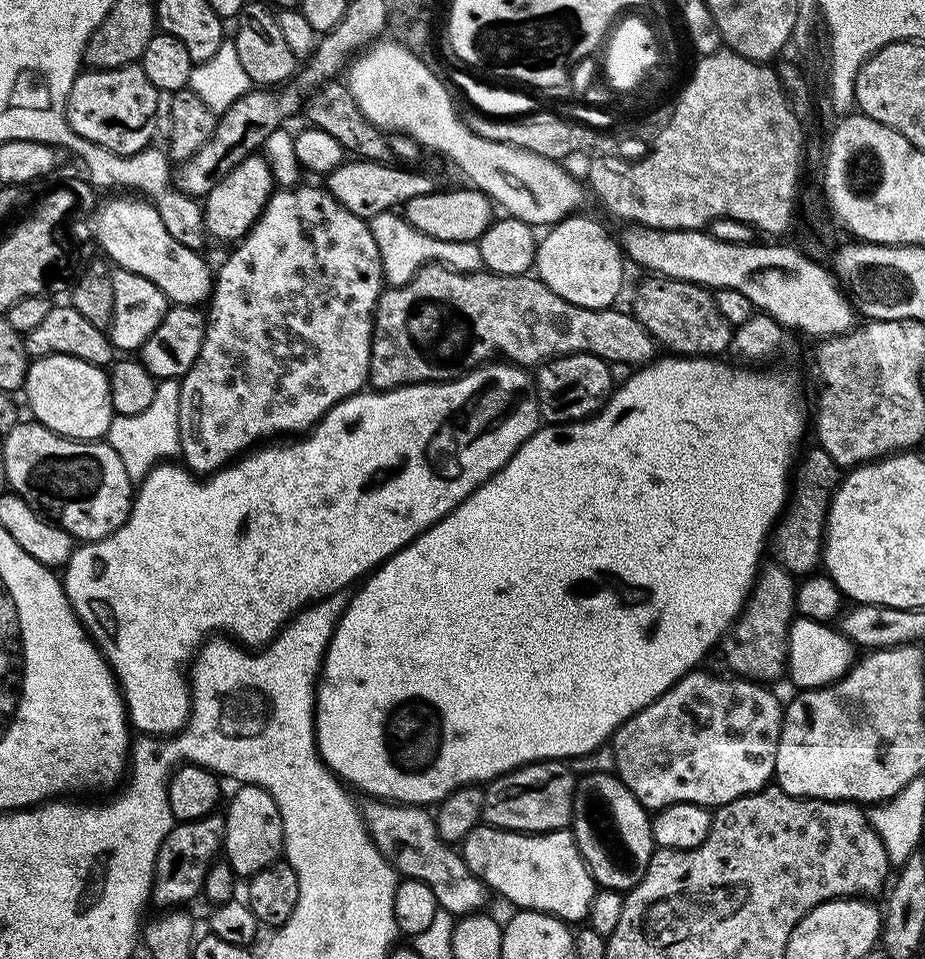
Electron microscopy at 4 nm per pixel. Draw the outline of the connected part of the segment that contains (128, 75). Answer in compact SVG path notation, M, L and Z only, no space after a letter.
M139 63L127 64L125 68L98 68L81 71L74 78L74 86L70 86L70 94L66 98L66 118L72 132L82 140L89 140L118 156L133 156L153 143L152 135L156 132L156 111L161 111L161 93L146 78L144 69Z

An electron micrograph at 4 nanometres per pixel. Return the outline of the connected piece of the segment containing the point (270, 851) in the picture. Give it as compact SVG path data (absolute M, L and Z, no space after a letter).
M240 784L237 789L232 796L232 801L228 804L228 812L223 813L222 852L237 877L250 878L258 870L275 864L281 859L284 850L284 827L278 806L268 791L256 784Z

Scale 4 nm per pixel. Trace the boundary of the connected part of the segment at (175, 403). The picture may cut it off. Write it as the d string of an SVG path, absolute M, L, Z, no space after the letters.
M175 379L160 380L156 385L154 402L133 416L113 415L106 442L122 458L126 474L139 482L161 462L180 456L180 386Z

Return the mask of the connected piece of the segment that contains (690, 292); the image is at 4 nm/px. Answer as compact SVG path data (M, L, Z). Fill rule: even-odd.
M648 274L645 277L632 296L630 311L657 342L663 347L665 344L666 347L673 348L671 351L681 357L716 358L721 355L719 352L727 353L729 351L734 327L722 316L722 310L716 304L715 295L709 289L702 284L672 280L669 276Z

